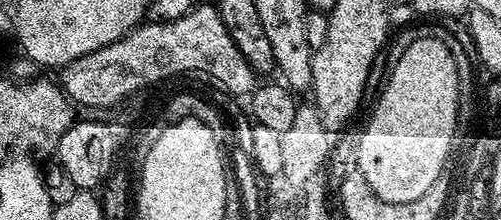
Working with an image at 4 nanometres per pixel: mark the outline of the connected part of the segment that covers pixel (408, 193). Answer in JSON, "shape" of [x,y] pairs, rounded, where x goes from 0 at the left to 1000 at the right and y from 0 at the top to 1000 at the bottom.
{"shape":[[[868,173],[826,177],[806,200],[808,236],[792,268],[760,436],[752,491],[713,650],[711,773],[733,823],[733,841],[764,914],[774,923],[818,923],[840,868],[860,859],[874,832],[876,732],[884,732],[896,668],[898,600],[904,595],[906,445],[920,414],[914,395],[908,273],[900,227]]]}

